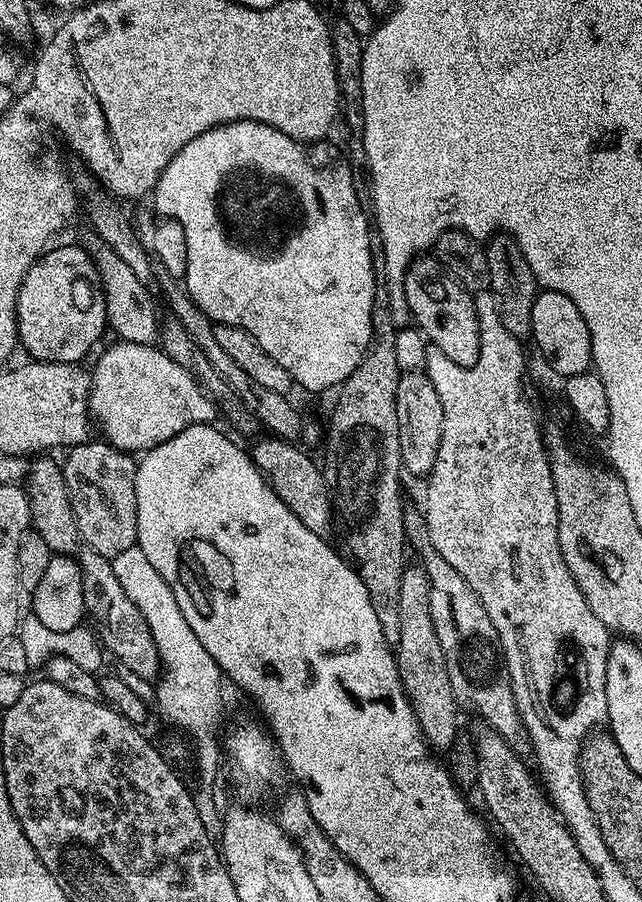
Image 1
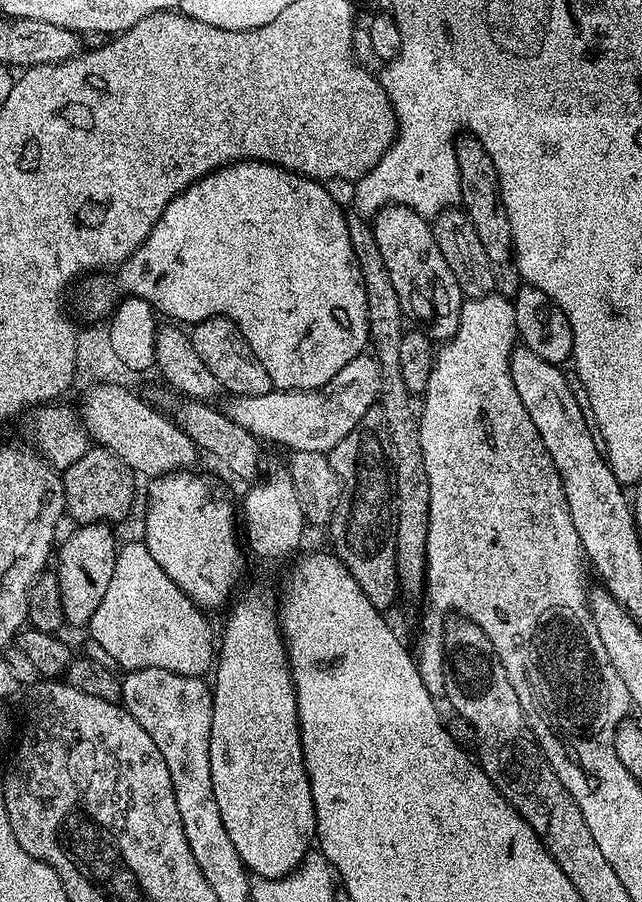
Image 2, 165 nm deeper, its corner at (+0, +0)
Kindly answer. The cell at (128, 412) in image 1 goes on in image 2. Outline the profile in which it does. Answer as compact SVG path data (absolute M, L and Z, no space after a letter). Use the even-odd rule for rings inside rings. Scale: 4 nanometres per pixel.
M361 354L355 356L346 366L342 366L342 370L338 370L338 374L334 374L334 378L326 382L326 386L314 390L273 390L266 394L238 396L231 401L233 404L230 415L234 422L238 422L238 426L242 426L242 430L246 430L261 442L269 440L270 443L281 444L284 450L293 452L314 450L327 454L331 448L338 446L338 442L342 442L342 438L346 438L346 434L350 434L350 430L354 430L354 426L358 426L358 422L362 422L369 410L377 407L379 398L380 366L376 363L375 356Z

